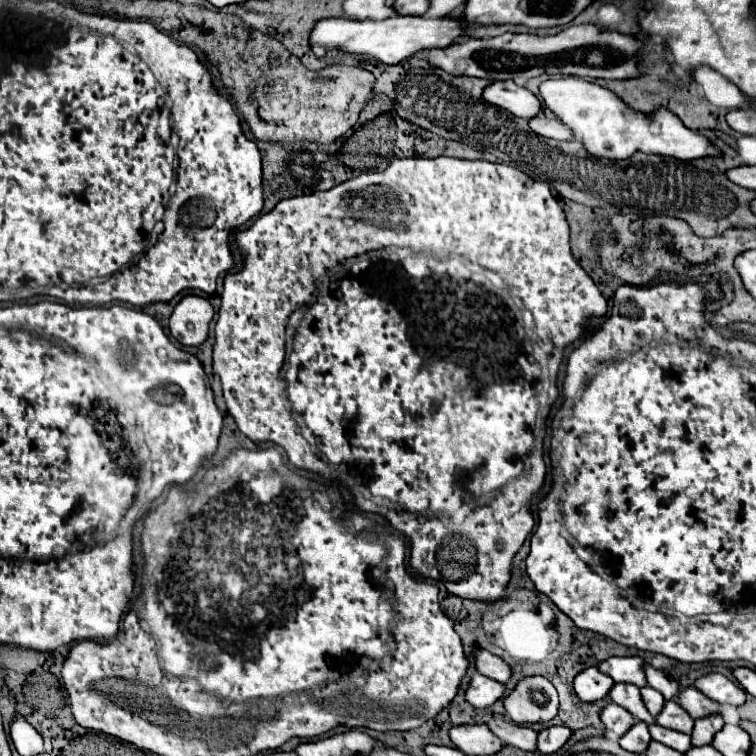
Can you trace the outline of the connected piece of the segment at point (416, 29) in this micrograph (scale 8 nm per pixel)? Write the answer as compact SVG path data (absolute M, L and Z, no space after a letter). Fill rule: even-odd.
M393 16L387 20L349 20L349 18L327 18L319 20L311 32L311 48L315 56L323 56L331 48L341 48L349 54L369 54L383 64L399 64L423 50L447 48L465 36L465 26L451 18L423 18L423 16Z

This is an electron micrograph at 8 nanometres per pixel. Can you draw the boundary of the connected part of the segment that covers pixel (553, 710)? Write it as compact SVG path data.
M543 676L523 678L517 688L503 698L507 716L515 724L549 722L557 716L559 696L555 686Z

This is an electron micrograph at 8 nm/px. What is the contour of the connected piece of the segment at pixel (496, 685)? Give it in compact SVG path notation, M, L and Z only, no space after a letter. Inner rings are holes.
M477 672L467 688L467 702L475 708L491 708L499 698L503 698L503 694L505 686L501 682L495 682Z

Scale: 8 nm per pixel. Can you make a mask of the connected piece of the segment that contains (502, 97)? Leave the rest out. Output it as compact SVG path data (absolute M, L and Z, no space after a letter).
M511 80L491 84L487 88L487 92L483 92L483 98L487 102L511 112L513 116L519 116L519 118L525 118L525 120L539 116L541 110L543 110L537 96L533 96L527 88L521 88Z

